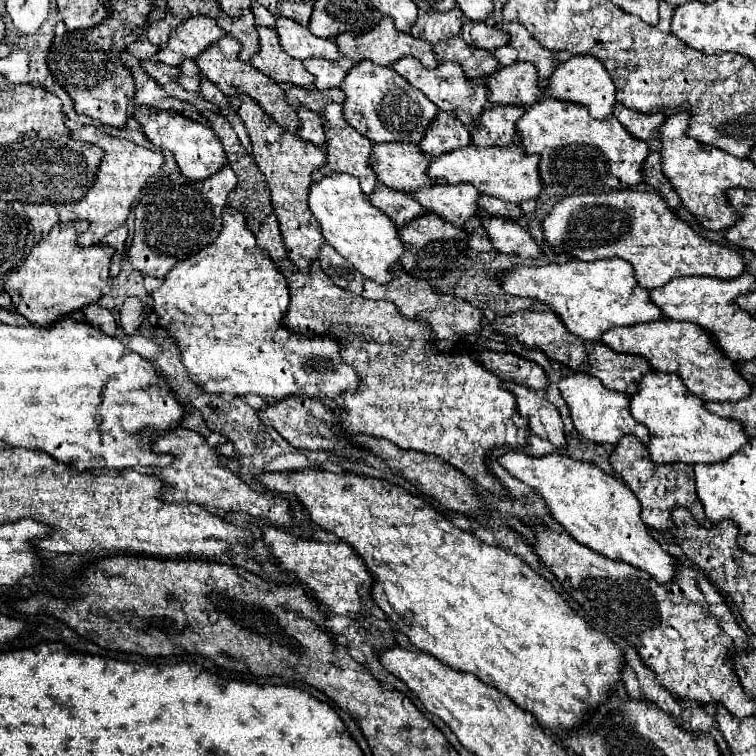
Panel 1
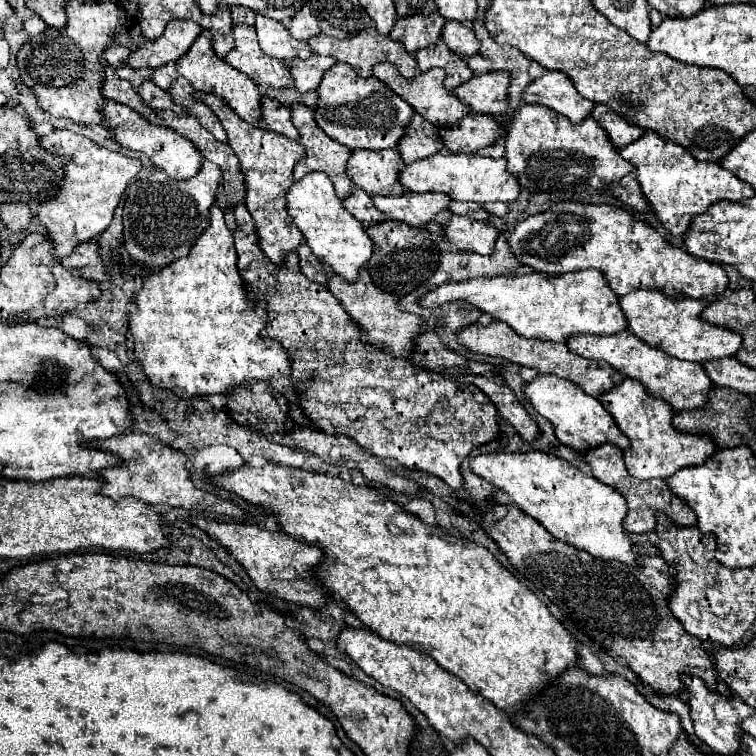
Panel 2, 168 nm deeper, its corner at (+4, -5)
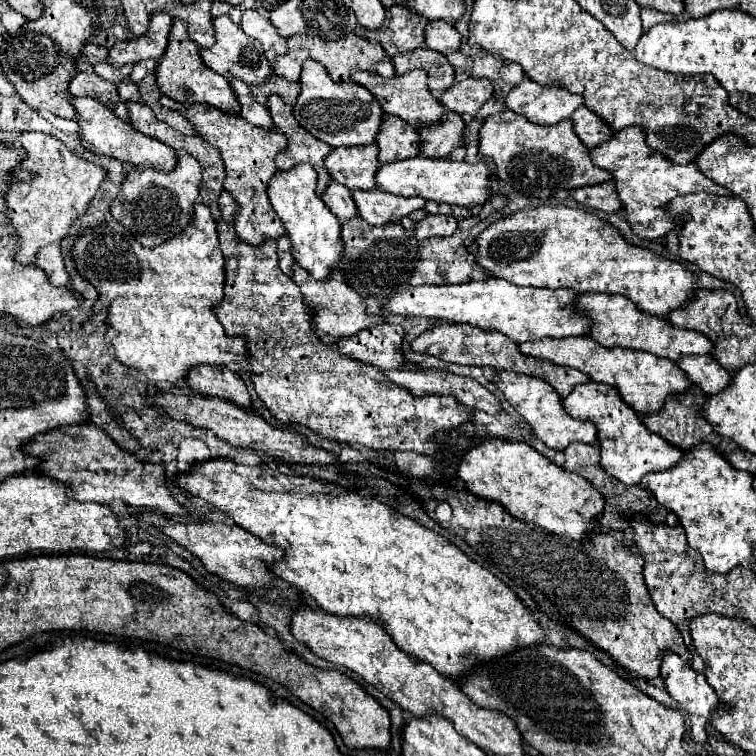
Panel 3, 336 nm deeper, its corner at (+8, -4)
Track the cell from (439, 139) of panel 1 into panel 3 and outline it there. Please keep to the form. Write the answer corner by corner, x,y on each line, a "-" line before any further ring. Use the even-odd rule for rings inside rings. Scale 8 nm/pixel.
391,114
383,116
383,124
377,134
379,160
383,164
419,156
419,144
419,132
413,126

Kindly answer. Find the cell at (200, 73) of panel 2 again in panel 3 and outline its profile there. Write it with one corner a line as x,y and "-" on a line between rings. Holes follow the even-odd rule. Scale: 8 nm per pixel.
173,18
169,46
159,60
159,66
157,66
155,74
157,74
161,94
165,94
173,100
179,100
179,102
207,102
207,104
217,106
219,110
223,110
227,114
237,114
237,116
241,114
239,112
241,104
237,102
237,94
233,94
231,82
225,76
209,70
209,66
205,66
205,62
201,60
199,46
187,34
185,22
181,22
177,18

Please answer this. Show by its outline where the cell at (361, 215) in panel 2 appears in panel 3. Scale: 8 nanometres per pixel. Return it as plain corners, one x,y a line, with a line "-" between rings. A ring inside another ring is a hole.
335,180
329,182
329,188
325,190
325,194
323,194
321,198
323,198
323,202
329,206
329,210
331,210
341,222
359,216
351,192
349,192
345,186
337,184

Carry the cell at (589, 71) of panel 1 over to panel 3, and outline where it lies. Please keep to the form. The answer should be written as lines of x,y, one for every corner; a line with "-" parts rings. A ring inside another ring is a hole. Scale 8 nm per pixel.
523,78
521,84
507,94
505,104
509,110
527,116
535,124
551,126
571,118
583,104
583,98
581,94
561,90
561,86
541,86
531,82
531,78

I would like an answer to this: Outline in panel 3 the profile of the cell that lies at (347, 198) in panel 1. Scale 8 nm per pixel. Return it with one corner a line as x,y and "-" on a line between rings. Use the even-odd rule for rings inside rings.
297,164
289,172
277,172
269,182
269,200
285,224
285,230
293,242
293,258
313,278
329,278
329,270
341,262
341,222
325,206
321,196
315,194
317,172
309,164

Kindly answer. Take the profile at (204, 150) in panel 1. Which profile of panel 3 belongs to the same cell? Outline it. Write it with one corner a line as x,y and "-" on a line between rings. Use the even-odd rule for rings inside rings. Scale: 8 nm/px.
71,98
75,110
79,112
79,136
81,142
95,154
107,154
113,156
121,162
131,162
131,164
141,164
159,172
171,172
177,166
177,152
171,146
165,146
163,142
157,142
155,138
149,138
141,134
139,130
133,130
129,122
123,122
109,110
107,106
101,106
95,98

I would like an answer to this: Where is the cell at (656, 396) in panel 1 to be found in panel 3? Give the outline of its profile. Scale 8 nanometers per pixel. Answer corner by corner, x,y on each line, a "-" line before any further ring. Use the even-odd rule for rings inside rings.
587,382
577,386
565,398
565,410
577,420
591,420
597,426
597,444
601,448
601,466
613,478
621,480
627,486
639,484
641,478
649,472
661,472
675,466
681,458
685,458
685,450
679,446
669,446
659,434
647,430
643,416
639,416
631,406
625,406
625,400
613,390
613,386
605,386
601,382

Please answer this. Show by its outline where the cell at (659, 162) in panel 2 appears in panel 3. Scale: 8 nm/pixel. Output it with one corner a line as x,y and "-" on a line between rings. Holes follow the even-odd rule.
627,128
627,130
617,132
611,140
607,140
605,144
591,150
591,158
593,158
595,166
601,166
613,174
615,188
627,210
627,220
629,220
633,232
647,240
665,238
665,234
669,234
669,228
673,230
673,222
677,222
677,218
669,218
669,214
665,214
665,206
673,198
685,196
685,194
695,194
695,192
729,196
729,192
723,186
717,186
717,182
713,182
711,178
705,178
705,174
697,172
695,164
681,166
681,164
669,162
669,158
663,158
661,152
651,150
647,146
645,132
637,130
637,128

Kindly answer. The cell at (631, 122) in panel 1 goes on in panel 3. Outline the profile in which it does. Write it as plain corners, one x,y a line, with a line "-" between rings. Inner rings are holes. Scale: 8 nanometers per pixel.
579,106
575,110
575,114
571,116
571,120
575,124
577,136
589,148
599,146
601,142
607,142
609,138
613,138
613,130
609,130
609,126
605,126
605,122
601,122
591,110
587,110
587,106

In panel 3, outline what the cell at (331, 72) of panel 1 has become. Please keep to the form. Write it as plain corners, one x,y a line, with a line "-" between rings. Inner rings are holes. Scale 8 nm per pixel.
267,50
267,52
265,52
265,56
269,58
273,72
275,72
277,76
287,78
289,82
299,82
303,62
309,58
309,54
307,54
305,50
287,52
287,54
283,54
283,56
273,54
273,50

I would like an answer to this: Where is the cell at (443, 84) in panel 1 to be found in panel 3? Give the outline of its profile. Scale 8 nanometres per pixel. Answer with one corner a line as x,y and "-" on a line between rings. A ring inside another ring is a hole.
411,70
403,76
393,76
393,78
381,78
373,72
355,72
351,82
357,82
365,88
371,90
371,94
381,102
383,110
387,114
393,114
393,116
399,116
403,118
405,122
409,122
413,128
421,128
421,126
431,126
433,122
439,122
439,118
445,114
445,108
441,106
441,102
429,92
429,86
427,86
427,74
425,70

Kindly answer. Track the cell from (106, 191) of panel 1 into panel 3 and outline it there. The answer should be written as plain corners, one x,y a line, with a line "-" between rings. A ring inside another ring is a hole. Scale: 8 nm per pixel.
23,132
11,146
23,146
27,150
27,158
15,170
19,182
3,192
3,198
9,206
11,224
19,236
17,262
25,266
33,262
41,246
61,242
69,234
71,224
87,212
87,206
101,182
107,180
107,172
105,168
79,158
71,148
51,134

